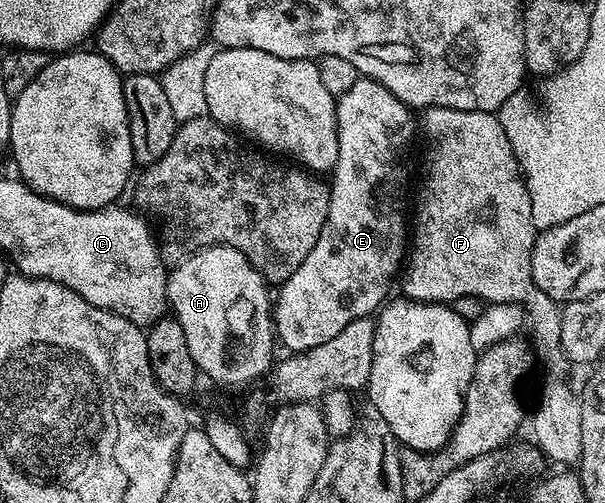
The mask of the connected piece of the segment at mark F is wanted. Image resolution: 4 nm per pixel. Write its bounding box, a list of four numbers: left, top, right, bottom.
[401,107,581,467]

